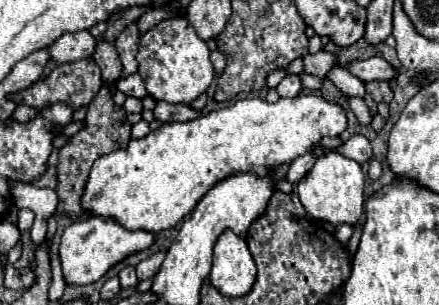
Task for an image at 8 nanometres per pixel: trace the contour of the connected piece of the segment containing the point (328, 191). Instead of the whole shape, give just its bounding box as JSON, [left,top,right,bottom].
[298,152,366,226]

